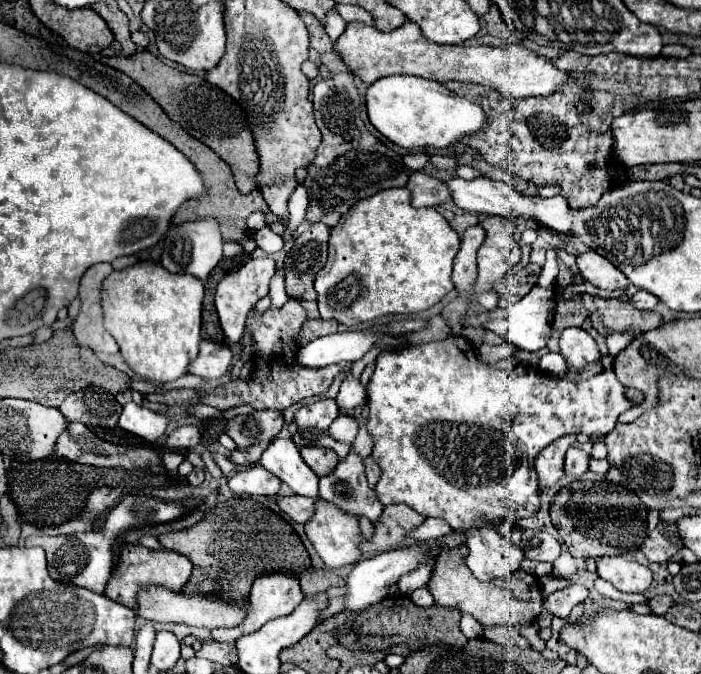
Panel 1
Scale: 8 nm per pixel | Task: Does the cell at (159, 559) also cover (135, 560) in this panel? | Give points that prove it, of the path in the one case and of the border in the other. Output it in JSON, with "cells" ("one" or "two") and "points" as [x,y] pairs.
{"cells":"one","points":[[146,556]]}

